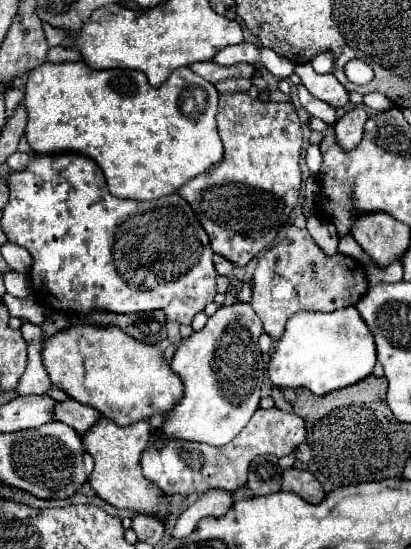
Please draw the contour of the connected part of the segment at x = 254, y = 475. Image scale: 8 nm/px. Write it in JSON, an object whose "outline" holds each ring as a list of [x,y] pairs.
{"outline":[[[275,455],[255,457],[249,467],[247,487],[255,497],[277,493],[281,491],[281,475],[283,475],[283,469],[279,467]]]}

